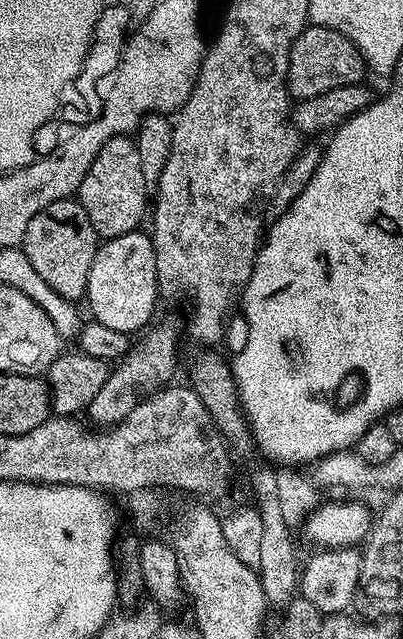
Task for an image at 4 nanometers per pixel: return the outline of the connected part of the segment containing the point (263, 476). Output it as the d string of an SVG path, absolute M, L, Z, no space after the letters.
M271 467L256 470L252 474L250 486L256 502L255 509L262 520L263 537L261 537L261 557L258 571L262 590L269 605L276 608L287 607L289 601L295 599L299 589L300 564L296 562L296 552L290 536L290 525L284 520L278 493L277 471Z

